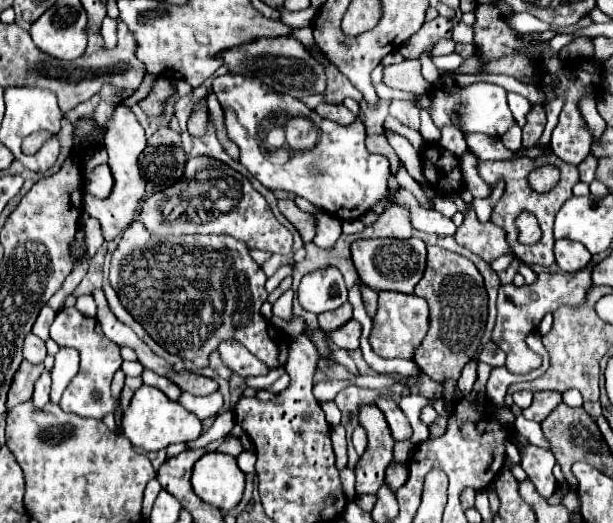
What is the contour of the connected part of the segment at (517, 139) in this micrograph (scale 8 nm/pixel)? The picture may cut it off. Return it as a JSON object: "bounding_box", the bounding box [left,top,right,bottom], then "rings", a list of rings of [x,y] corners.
{"bounding_box":[501,122,522,150],"rings":[[[514,122],[512,130],[506,130],[506,136],[502,136],[501,141],[508,150],[522,148],[522,132],[520,132],[520,126]]]}

